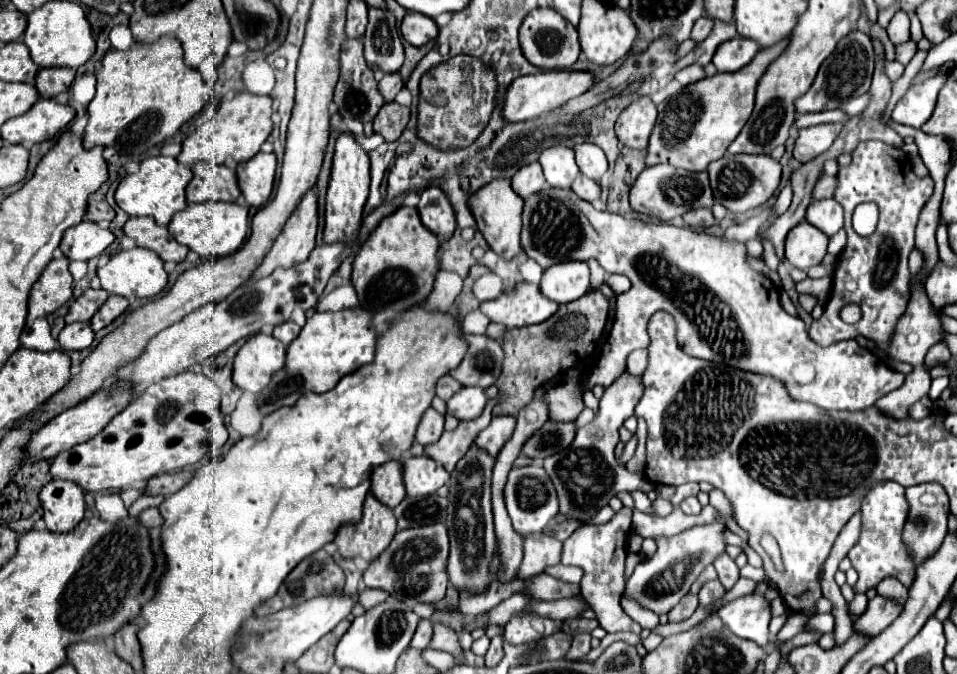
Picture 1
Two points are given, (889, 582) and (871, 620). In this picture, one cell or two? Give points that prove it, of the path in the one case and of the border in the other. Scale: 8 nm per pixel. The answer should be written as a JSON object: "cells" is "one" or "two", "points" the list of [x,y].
{"cells":"two","points":[[877,594],[884,596],[889,600],[899,601],[905,604]]}

